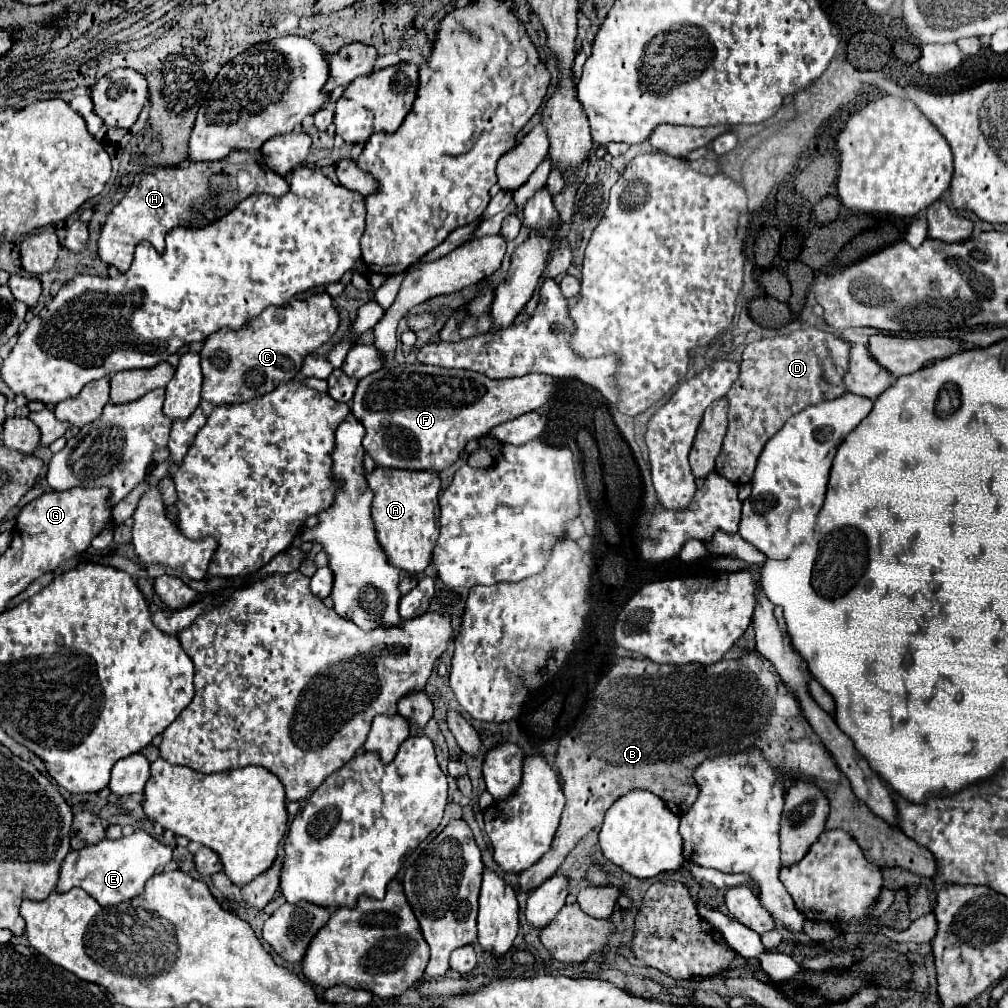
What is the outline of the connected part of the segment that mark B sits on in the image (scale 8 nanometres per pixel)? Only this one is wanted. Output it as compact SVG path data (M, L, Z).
M754 651L754 653L742 655L740 659L722 659L714 665L698 665L698 663L660 665L650 659L632 659L632 657L616 659L612 663L608 673L596 685L582 715L560 737L556 763L562 773L566 807L564 807L562 821L554 837L552 849L542 857L542 861L538 861L536 865L520 873L520 881L518 881L520 889L530 893L538 885L542 885L546 879L550 879L558 871L560 863L570 853L570 849L588 831L602 825L606 809L624 793L632 789L648 789L658 797L662 797L672 813L682 815L686 813L686 809L690 809L690 805L694 805L698 797L698 785L694 785L694 769L702 761L718 753L722 755L740 753L740 751L746 751L748 747L760 749L766 761L770 763L770 767L776 769L786 779L812 783L812 777L814 777L814 783L826 793L830 801L826 831L842 829L850 833L862 849L866 849L872 839L878 839L884 845L884 859L888 861L888 867L902 867L930 879L936 877L938 863L934 861L934 855L930 851L926 851L914 839L906 837L898 827L876 817L862 801L854 797L850 783L840 773L834 759L828 757L830 751L822 745L814 729L806 725L806 717L802 717L802 707L796 693L786 689L782 681L778 681L778 671L774 669L774 665L770 665L770 661L766 661L766 657L762 657L758 651Z

